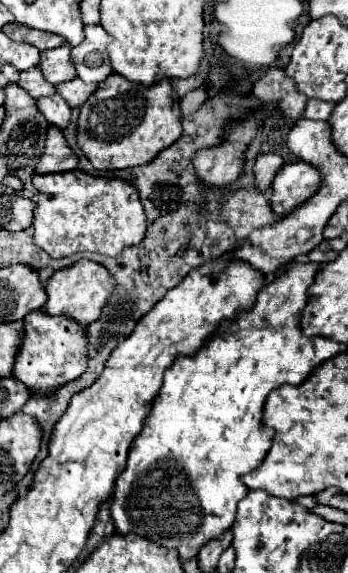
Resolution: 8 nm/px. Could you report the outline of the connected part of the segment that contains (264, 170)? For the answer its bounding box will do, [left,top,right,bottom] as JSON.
[254,153,286,191]

